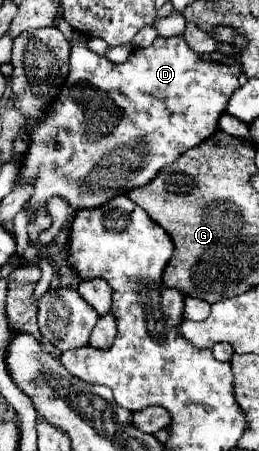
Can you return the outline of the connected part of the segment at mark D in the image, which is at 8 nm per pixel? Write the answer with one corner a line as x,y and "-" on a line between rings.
73,33
73,39
71,39
71,69
69,69
69,75
65,79
65,85
61,89
61,93
57,95
57,99
43,111
43,117
37,119
37,121
29,121
27,123
27,141
29,141
29,149
27,153
23,155
21,159
21,167
19,167
19,183
31,183
33,185
33,193
29,197
29,203
23,207
23,211
29,213
29,223
33,223
39,215
39,211
47,211
47,201
51,197
63,197
69,207
73,207
75,211
79,209
95,209
99,205
105,205
107,201
111,201
115,195
127,195
131,189
135,187
145,187
149,185
155,175
161,171
161,167
165,165
171,165
175,163
187,149
199,145
201,141
205,141
209,135
215,133
217,129
217,119
223,115
221,109
225,109
225,103
227,99
231,97
231,93
237,89
239,85
239,75
243,73
241,65
239,65
239,59
237,59
237,53
229,53
229,55
221,55
219,51
213,53
197,53
193,51
185,37
177,35
177,37
157,37
153,41
151,47
147,49
133,49
129,59
125,63
113,63
109,61
107,57
99,57
97,53
93,53
89,47
87,47
87,37
83,37
81,33

